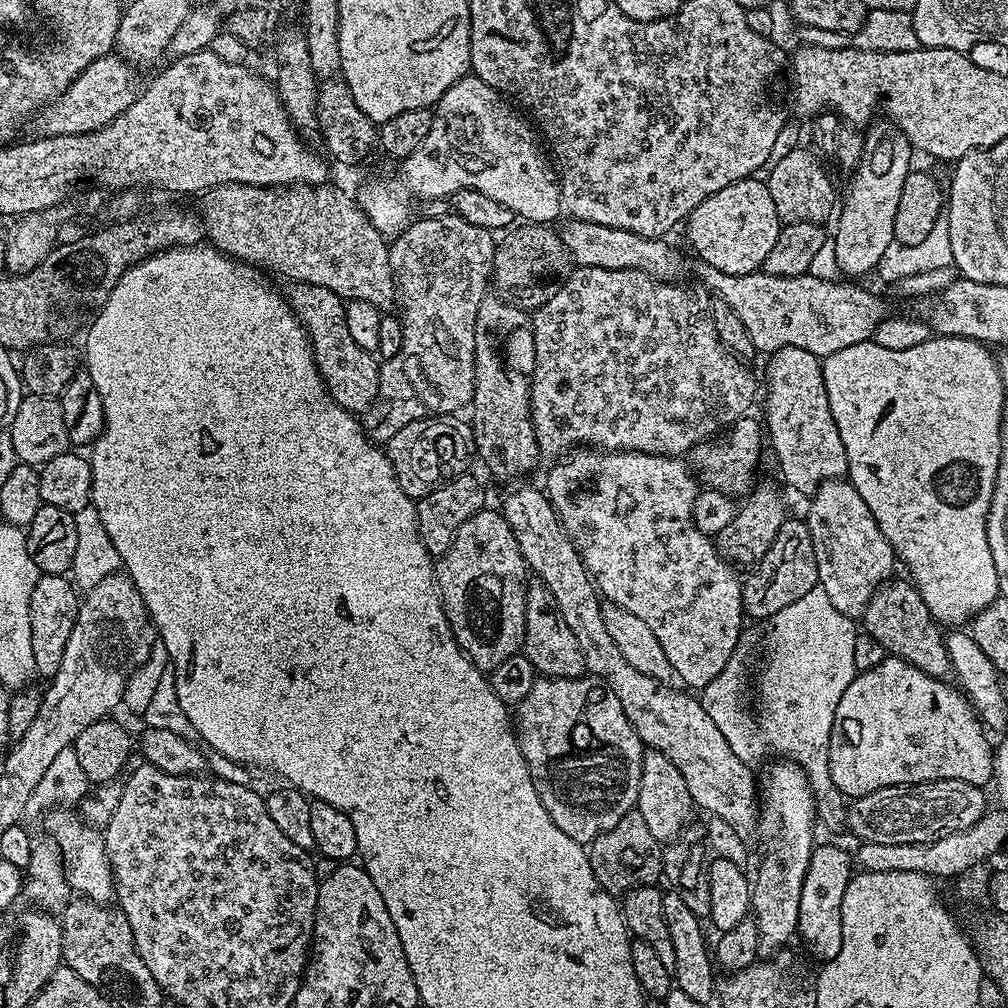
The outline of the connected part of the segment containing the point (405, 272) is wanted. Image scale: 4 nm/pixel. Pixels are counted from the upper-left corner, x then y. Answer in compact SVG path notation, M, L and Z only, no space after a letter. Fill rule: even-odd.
M449 214L442 217L416 218L409 223L408 229L401 232L388 245L388 253L390 254L390 270L392 275L396 277L396 299L398 308L404 311L402 315L402 323L404 325L404 345L402 350L398 350L398 354L394 354L394 358L383 361L380 364L380 381L378 382L378 394L376 401L367 408L362 414L362 423L364 425L364 433L368 435L369 440L373 444L381 446L387 445L390 438L394 438L394 434L398 434L398 430L402 430L402 426L410 426L410 422L415 420L427 420L432 417L447 417L449 414L456 414L459 408L467 409L472 402L474 394L474 318L478 314L478 306L482 302L482 298L489 291L490 277L492 274L492 259L496 253L496 240L493 233L482 226L470 226L470 222L466 222L462 218L458 218L455 214ZM423 372L436 372L436 392L432 389L432 384L423 376Z

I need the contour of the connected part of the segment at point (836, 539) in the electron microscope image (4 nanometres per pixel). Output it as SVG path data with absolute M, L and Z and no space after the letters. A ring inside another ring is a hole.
M847 479L827 480L822 482L811 493L808 504L806 523L810 530L810 538L814 542L814 558L818 562L818 587L826 590L834 610L851 618L863 617L870 598L877 588L893 575L892 567L897 567L896 553L893 552L890 542L882 534L878 522L874 522L874 514L870 514L870 506L862 502L858 490Z

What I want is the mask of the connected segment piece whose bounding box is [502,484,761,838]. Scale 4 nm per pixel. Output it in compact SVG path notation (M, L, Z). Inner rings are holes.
M524 484L505 498L502 511L524 561L532 560L532 552L540 552L540 557L530 564L531 571L532 568L536 571L535 579L554 596L556 608L562 618L566 618L566 626L570 626L570 634L578 640L585 669L607 684L618 702L622 702L622 710L639 734L641 744L653 752L666 754L666 758L678 766L678 774L686 778L686 790L690 790L690 798L697 809L705 808L708 816L722 818L722 822L730 822L740 836L751 837L751 832L757 831L761 815L758 780L752 777L753 769L730 750L730 742L722 738L722 730L718 730L710 714L702 710L699 699L692 697L691 700L668 688L672 686L667 683L638 674L638 670L618 654L618 646L610 642L610 634L606 634L602 622L596 585L574 551L573 541L556 517L547 495L541 489L539 492Z

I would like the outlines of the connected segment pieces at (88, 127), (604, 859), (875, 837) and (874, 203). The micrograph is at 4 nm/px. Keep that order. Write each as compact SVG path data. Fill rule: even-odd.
M109 54L90 62L90 66L86 66L86 70L82 70L82 74L74 78L72 85L53 104L47 104L36 113L35 135L77 136L104 128L135 102L138 95L135 71L137 69L119 54Z
M635 810L628 812L614 826L614 830L606 830L606 834L598 834L592 843L587 845L590 870L594 870L594 878L600 887L613 894L623 894L638 886L656 884L664 870L662 844L650 834L650 829L642 819L642 814Z
M931 780L925 784L899 784L886 786L873 792L866 792L855 797L856 801L848 804L847 831L857 836L857 841L873 844L933 844L950 834L972 828L984 817L985 789L969 780Z
M878 120L869 123L863 133L862 158L855 172L851 173L848 193L845 196L843 193L838 208L840 221L836 224L836 237L831 237L830 240L841 273L848 278L860 278L863 272L875 273L886 246L895 240L894 214L898 214L898 198L902 198L902 186L910 171L908 163L914 157L912 143L906 138L906 134L902 134L891 120Z

